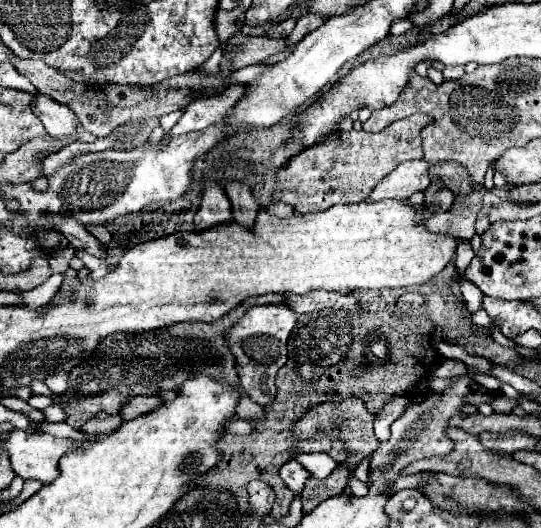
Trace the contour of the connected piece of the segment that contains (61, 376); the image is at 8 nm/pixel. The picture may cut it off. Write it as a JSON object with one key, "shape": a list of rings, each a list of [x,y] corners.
{"shape":[[[56,372],[56,374],[48,376],[48,378],[44,380],[44,384],[46,384],[54,394],[62,394],[62,392],[66,390],[66,378],[68,378],[66,372]]]}

